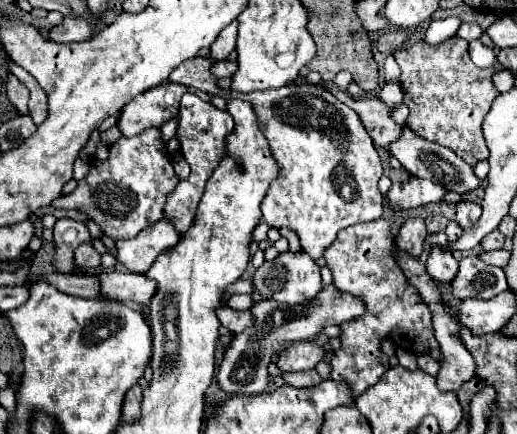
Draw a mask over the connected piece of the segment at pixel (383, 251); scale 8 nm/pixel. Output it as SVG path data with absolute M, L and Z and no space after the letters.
M374 219L342 229L332 247L328 247L328 251L324 253L326 263L334 275L334 285L348 293L360 295L366 301L364 317L340 325L342 347L334 351L330 359L332 379L338 383L346 383L352 391L352 397L362 395L390 368L388 356L380 351L382 339L390 339L398 347L418 355L428 353L436 361L440 361L440 349L432 329L432 315L416 287L412 287L404 271L396 267L392 249L394 237L390 233L388 221Z

